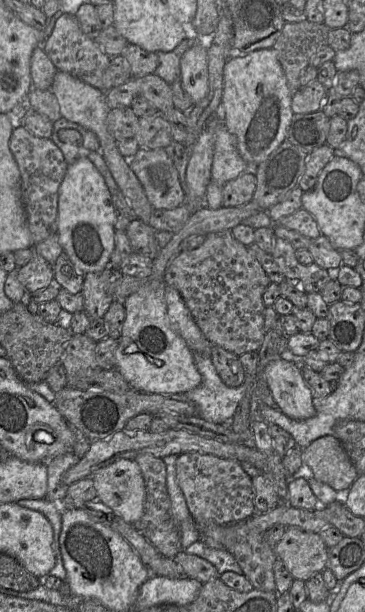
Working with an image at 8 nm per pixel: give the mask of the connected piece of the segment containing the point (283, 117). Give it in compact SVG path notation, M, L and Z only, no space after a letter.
M273 48L252 51L244 56L229 57L223 70L223 96L217 121L223 121L235 137L241 157L256 168L287 138L293 117L292 95L284 71Z

